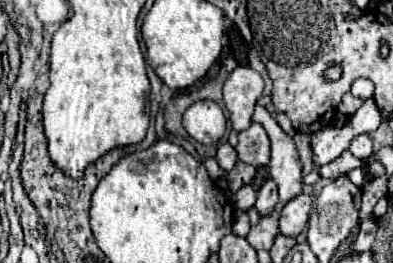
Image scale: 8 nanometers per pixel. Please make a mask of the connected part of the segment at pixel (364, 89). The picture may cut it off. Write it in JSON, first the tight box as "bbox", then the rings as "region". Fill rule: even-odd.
{"bbox":[350,79,374,99],"region":[[[356,79],[350,93],[354,97],[360,97],[360,99],[370,99],[374,93],[374,83],[370,79]]]}

